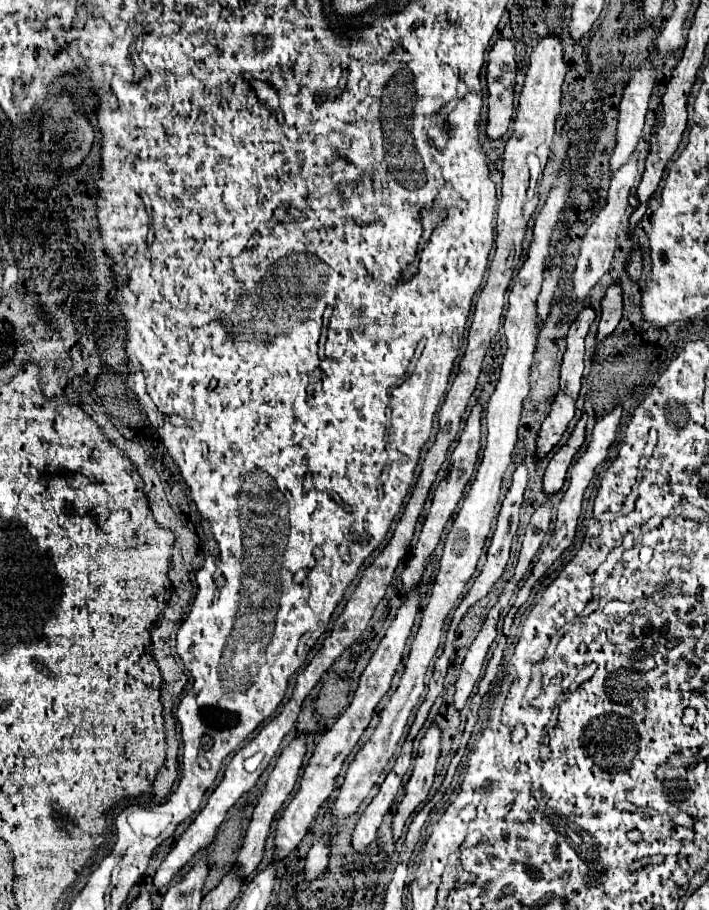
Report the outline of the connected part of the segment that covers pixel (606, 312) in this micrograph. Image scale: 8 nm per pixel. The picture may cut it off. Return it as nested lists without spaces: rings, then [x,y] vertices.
[[[612,284],[602,298],[602,316],[600,316],[596,340],[602,342],[604,338],[608,338],[616,330],[620,320],[622,320],[622,286]]]

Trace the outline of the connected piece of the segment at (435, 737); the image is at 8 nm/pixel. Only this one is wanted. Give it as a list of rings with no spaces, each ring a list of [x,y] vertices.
[[[430,726],[426,736],[420,742],[420,750],[418,750],[418,756],[414,760],[414,772],[412,772],[410,782],[406,786],[406,796],[398,804],[398,810],[392,818],[394,842],[402,836],[402,830],[404,830],[404,824],[408,822],[408,818],[428,798],[434,776],[436,776],[438,756],[440,756],[440,730],[436,726]]]

